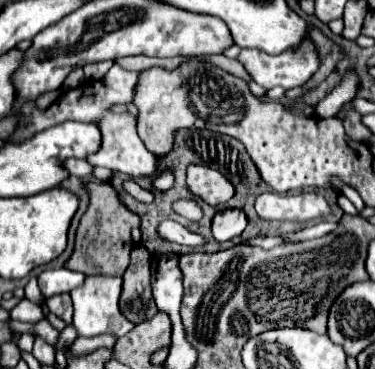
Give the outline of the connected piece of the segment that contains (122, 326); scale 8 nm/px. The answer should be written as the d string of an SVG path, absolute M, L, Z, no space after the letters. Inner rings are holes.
M86 275L84 285L70 291L72 303L74 303L74 321L72 323L78 331L78 335L92 337L92 335L102 335L102 333L112 333L116 337L122 337L134 329L134 323L130 323L118 309L120 289L122 289L122 277Z

